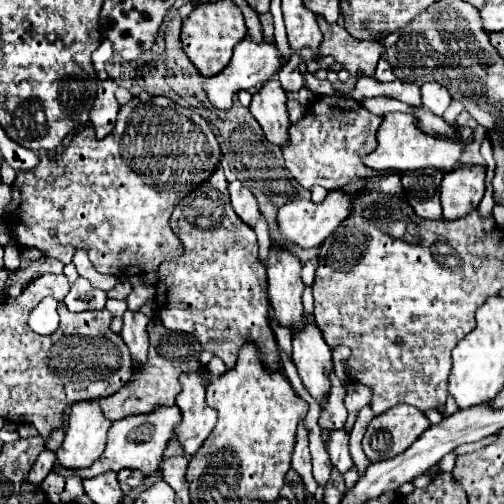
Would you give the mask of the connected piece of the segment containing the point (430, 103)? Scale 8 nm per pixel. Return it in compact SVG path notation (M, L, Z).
M425 83L421 91L423 91L423 105L429 107L435 115L443 115L451 103L449 91L439 83Z

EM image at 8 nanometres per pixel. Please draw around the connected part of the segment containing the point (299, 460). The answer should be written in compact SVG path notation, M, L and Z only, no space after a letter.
M303 419L299 421L299 427L297 427L297 437L295 437L295 449L293 449L293 461L291 461L291 467L299 473L309 493L315 494L318 489L313 474L312 474L312 458L309 453L309 429L303 425Z

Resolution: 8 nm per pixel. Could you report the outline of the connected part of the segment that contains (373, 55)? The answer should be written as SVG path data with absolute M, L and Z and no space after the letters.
M319 19L319 27L323 31L323 43L321 43L321 55L333 55L335 61L339 61L349 75L367 75L373 77L377 61L383 55L383 45L377 41L357 41L353 39L345 27L333 23L325 23Z

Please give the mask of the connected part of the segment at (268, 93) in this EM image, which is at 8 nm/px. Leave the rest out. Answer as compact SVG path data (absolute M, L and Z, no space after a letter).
M267 81L259 93L253 95L249 111L259 121L267 141L277 147L283 147L289 131L289 113L287 113L287 93L279 81Z

